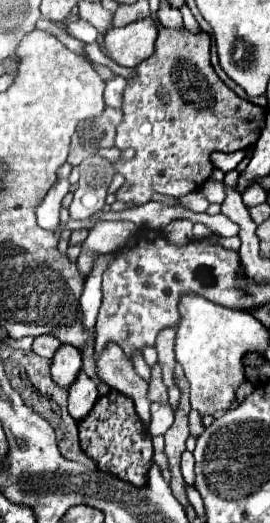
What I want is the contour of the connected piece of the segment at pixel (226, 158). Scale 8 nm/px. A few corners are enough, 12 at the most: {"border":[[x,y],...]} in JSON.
{"border":[[247,149],[235,153],[213,153],[211,161],[229,173],[245,159]]}

